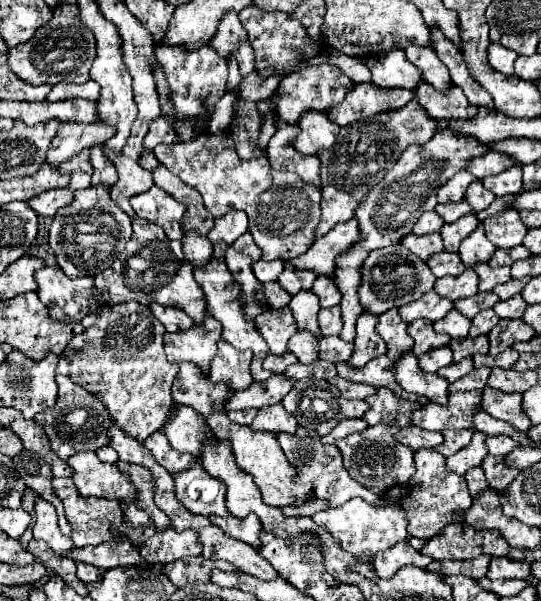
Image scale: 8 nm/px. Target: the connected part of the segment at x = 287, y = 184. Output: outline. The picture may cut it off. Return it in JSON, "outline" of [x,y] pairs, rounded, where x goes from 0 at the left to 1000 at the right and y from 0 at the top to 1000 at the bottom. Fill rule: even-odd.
{"outline":[[[375,223],[353,236],[294,240],[283,256],[312,286],[357,309],[379,336],[394,363],[423,349],[449,349],[460,359],[460,386],[486,416],[486,433],[538,433],[582,403],[582,376],[593,363],[593,316],[556,303],[556,296],[530,283],[505,283],[497,266],[442,266],[423,223]]]}

